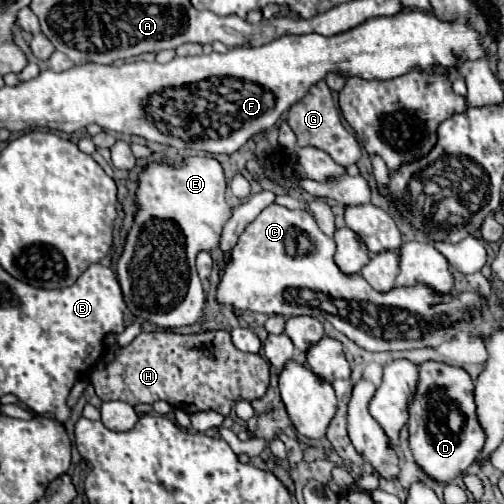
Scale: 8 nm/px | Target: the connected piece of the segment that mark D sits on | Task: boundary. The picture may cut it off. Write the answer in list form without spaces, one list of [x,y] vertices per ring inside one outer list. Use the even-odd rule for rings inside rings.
[[[441,362],[421,364],[419,366],[419,386],[409,408],[409,448],[411,454],[425,474],[425,478],[433,482],[451,482],[461,476],[479,456],[479,448],[483,448],[483,432],[479,432],[479,424],[475,424],[475,402],[473,402],[473,380],[463,368],[447,366]]]

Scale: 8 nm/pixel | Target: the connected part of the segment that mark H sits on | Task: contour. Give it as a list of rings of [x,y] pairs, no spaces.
[[[155,330],[141,332],[129,346],[119,348],[113,364],[91,374],[91,384],[103,402],[121,400],[137,406],[165,400],[187,414],[215,410],[227,416],[235,400],[255,400],[265,394],[269,364],[259,354],[237,350],[229,332],[223,330],[189,336]]]

